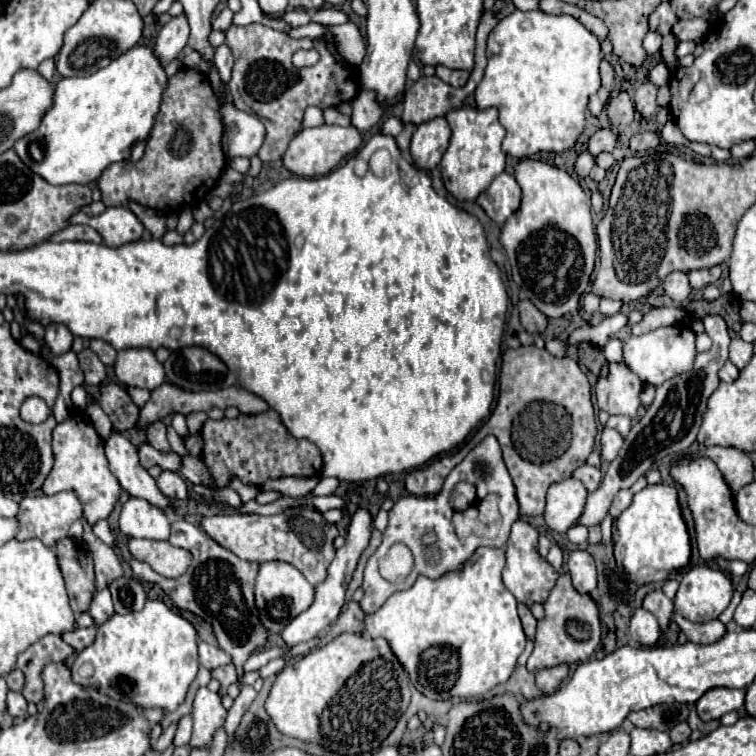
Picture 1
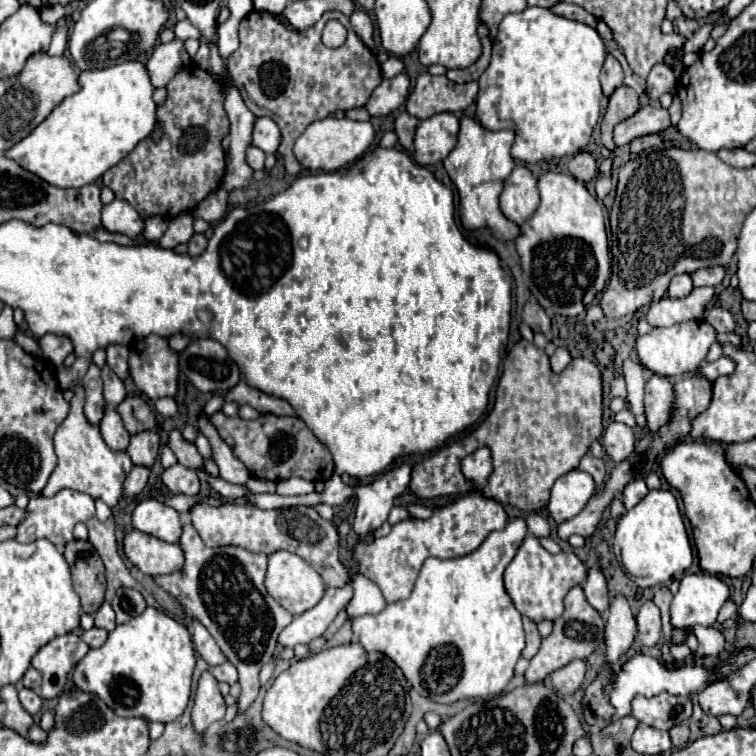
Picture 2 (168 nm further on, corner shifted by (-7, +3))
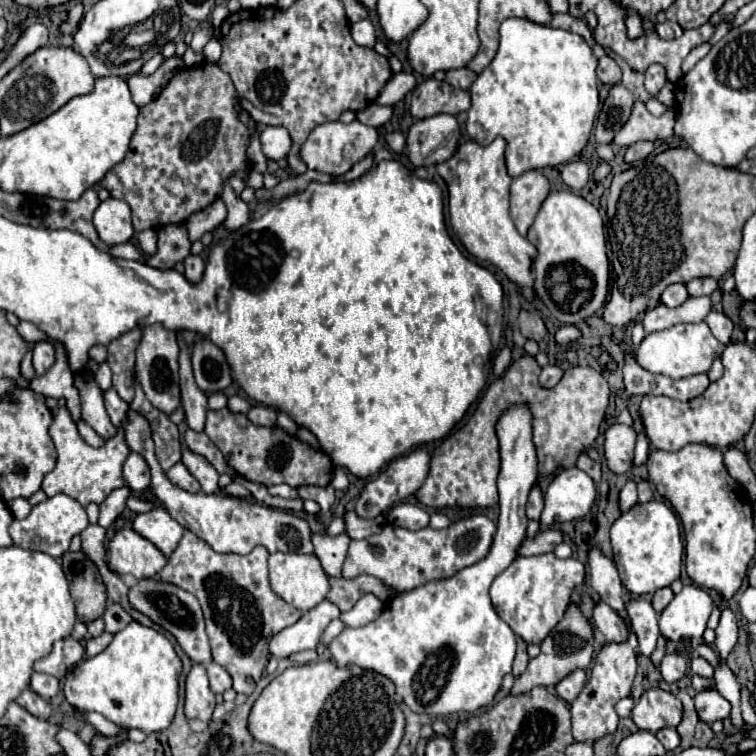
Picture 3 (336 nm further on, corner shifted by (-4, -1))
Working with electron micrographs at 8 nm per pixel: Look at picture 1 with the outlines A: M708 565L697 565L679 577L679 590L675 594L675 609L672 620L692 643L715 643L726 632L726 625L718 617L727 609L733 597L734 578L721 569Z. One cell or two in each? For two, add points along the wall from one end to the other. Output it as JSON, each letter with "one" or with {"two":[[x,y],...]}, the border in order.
{"A":{"two":[[674,612],[676,611],[694,622],[717,619]]}}

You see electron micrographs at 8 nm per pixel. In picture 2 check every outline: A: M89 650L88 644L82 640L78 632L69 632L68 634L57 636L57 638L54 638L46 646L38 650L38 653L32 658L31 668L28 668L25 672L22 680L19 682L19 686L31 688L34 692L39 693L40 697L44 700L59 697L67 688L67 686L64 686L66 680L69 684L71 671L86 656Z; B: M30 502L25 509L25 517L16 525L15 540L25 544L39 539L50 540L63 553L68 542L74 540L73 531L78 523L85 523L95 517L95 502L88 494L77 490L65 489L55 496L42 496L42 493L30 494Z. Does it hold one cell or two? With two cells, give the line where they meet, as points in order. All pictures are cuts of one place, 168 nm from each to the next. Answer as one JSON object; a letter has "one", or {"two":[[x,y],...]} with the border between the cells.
{"A":{"two":[[31,667],[41,676],[39,692]]},"B":"one"}

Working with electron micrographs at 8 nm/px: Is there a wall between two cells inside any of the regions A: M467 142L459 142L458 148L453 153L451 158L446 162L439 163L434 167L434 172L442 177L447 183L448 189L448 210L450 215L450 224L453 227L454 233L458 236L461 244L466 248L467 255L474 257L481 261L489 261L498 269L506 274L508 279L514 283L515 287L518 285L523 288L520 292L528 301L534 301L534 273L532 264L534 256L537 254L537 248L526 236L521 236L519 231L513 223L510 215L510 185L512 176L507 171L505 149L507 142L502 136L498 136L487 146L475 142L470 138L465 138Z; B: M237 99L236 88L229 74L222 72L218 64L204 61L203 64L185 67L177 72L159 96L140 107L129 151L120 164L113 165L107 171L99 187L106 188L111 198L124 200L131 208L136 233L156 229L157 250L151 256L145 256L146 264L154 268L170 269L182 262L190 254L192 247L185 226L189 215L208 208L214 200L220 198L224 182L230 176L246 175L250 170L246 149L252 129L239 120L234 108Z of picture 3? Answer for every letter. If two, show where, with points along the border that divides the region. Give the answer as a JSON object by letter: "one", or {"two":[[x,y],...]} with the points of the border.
{"A":"one","B":{"two":[[184,223],[167,223],[156,229]]}}

